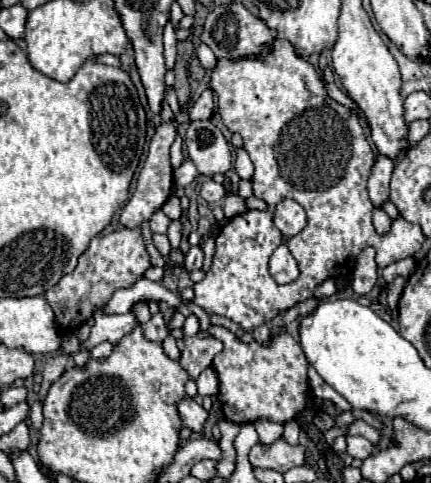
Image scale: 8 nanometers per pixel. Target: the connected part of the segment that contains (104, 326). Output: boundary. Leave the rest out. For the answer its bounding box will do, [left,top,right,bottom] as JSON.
[81,309,141,351]

